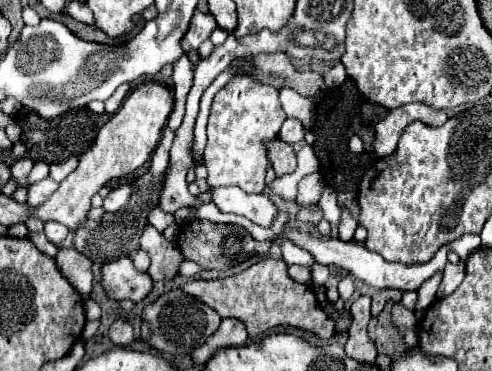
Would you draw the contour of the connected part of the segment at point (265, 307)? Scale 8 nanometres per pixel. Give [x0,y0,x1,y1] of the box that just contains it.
[183,259,335,341]

